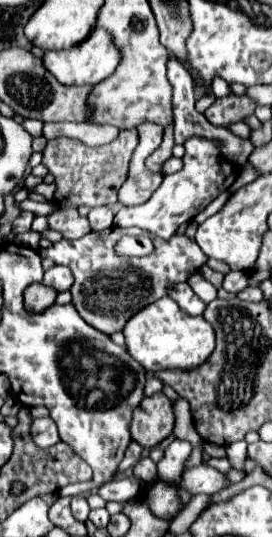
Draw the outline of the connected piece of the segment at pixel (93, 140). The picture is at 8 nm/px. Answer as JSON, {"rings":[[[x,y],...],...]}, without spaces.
{"rings":[[[44,123],[42,135],[46,139],[56,137],[74,137],[85,145],[98,147],[114,141],[118,137],[118,129],[112,125],[100,125],[95,123]]]}

